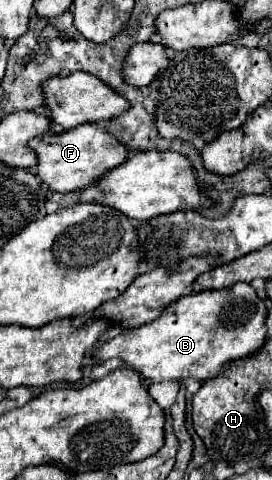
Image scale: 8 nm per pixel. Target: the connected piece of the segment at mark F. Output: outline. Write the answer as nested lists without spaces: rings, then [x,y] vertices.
[[[82,124],[68,132],[40,134],[28,142],[30,150],[36,154],[36,176],[46,182],[56,192],[82,190],[98,182],[106,170],[116,168],[126,160],[126,146],[116,142],[104,128],[98,124]]]

